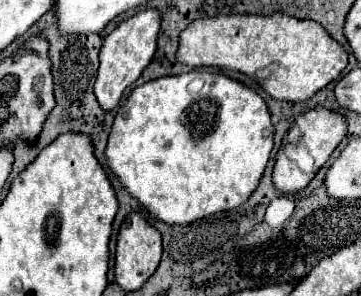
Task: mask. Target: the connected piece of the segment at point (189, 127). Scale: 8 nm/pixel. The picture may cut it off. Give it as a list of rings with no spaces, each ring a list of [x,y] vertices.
[[[190,71],[136,87],[114,117],[104,157],[120,185],[150,217],[168,225],[188,225],[208,215],[236,209],[254,193],[274,147],[272,139],[270,113],[256,91],[220,73]]]

